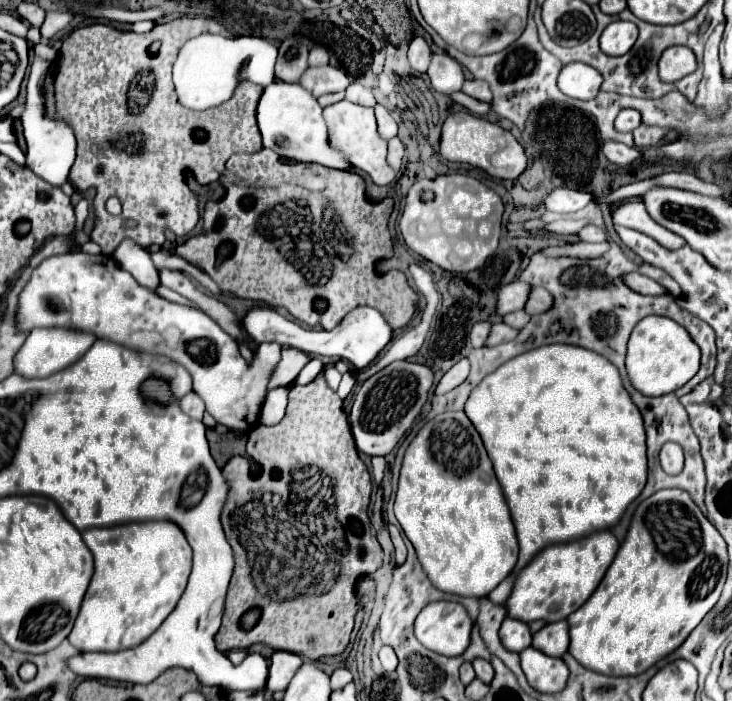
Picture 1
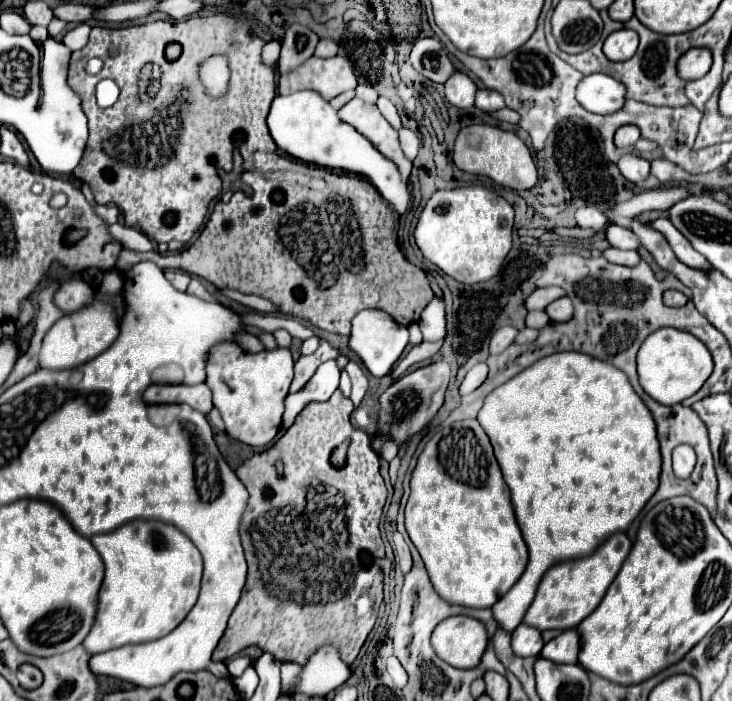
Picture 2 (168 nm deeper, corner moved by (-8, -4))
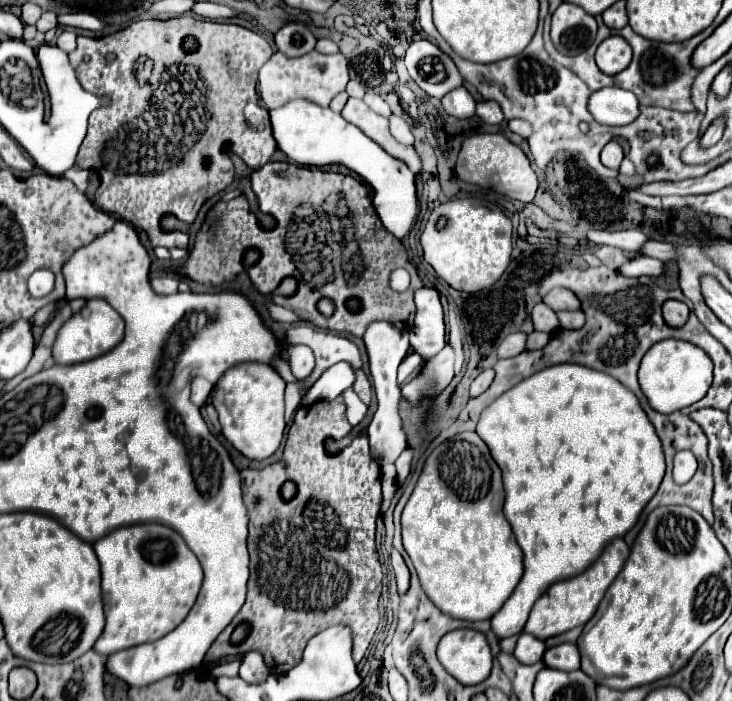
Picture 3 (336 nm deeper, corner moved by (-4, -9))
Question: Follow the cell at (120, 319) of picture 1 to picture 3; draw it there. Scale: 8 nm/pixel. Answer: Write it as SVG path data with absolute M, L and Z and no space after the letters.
M239 363L221 375L213 387L211 403L219 413L223 437L249 459L267 459L277 451L285 431L283 419L285 379L267 363Z

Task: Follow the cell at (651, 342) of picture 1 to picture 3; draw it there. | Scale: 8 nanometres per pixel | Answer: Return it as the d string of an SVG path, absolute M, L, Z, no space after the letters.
M665 339L655 343L645 353L639 367L639 385L643 395L647 397L649 405L655 411L665 415L703 399L707 389L711 387L711 379L713 379L713 363L709 355L703 349L691 345L689 341Z

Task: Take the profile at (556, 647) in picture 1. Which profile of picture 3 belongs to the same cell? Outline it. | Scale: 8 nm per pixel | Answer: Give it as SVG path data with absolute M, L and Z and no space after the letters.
M561 643L561 645L545 651L543 663L551 669L575 671L575 669L579 669L579 649L575 643Z

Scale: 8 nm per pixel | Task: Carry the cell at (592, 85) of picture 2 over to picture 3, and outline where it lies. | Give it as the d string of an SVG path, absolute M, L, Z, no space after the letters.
M603 87L589 97L589 113L601 125L627 125L639 115L637 97L621 87Z

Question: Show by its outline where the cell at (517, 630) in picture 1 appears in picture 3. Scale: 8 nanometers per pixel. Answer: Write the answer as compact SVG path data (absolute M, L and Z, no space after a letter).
M521 633L519 639L517 639L517 645L515 645L515 659L525 663L525 665L533 665L537 661L541 661L545 653L545 643L541 639L535 639L533 635L529 633Z

